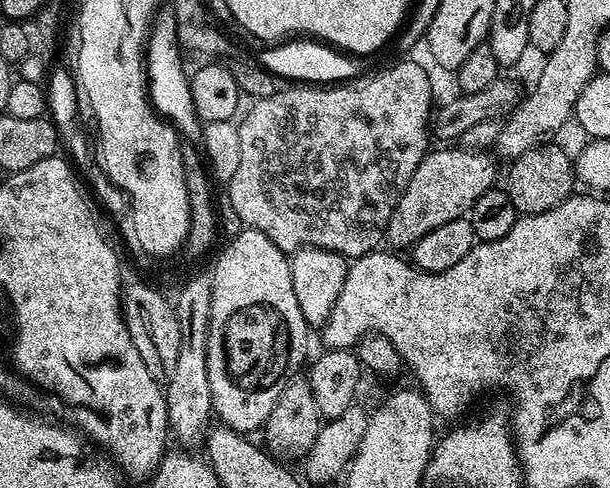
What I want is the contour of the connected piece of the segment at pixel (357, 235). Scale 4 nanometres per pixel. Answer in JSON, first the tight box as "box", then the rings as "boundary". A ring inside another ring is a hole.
{"box":[227,63,434,261],"boundary":[[[397,63],[394,67],[385,67],[374,75],[366,74],[348,82],[336,85],[285,85],[285,88],[274,90],[272,95],[256,100],[254,107],[240,116],[237,128],[239,129],[239,165],[235,168],[235,177],[231,177],[227,184],[229,203],[233,211],[242,219],[245,227],[255,229],[286,253],[292,253],[304,247],[318,247],[327,249],[345,256],[352,261],[366,255],[369,251],[378,250],[385,239],[385,227],[389,223],[391,213],[407,185],[411,181],[411,173],[419,169],[419,161],[430,150],[431,140],[431,112],[434,110],[433,83],[429,75],[417,63]]]}

